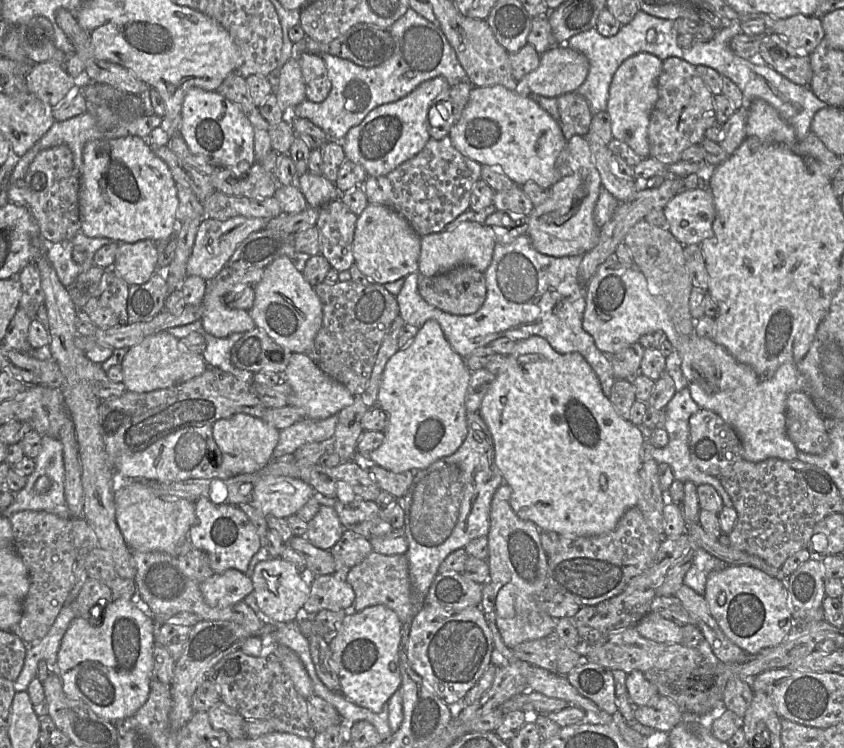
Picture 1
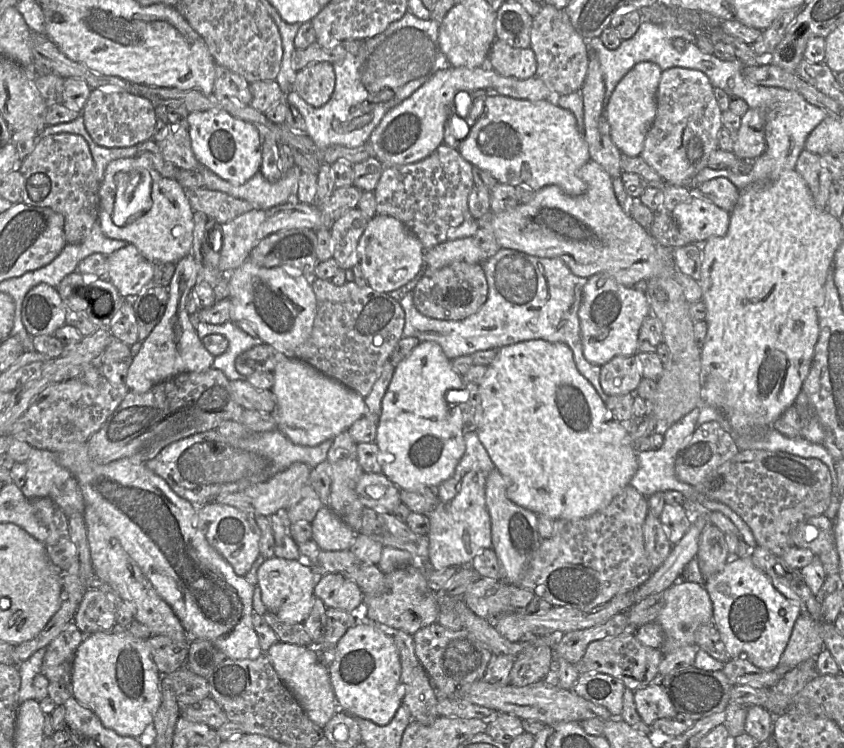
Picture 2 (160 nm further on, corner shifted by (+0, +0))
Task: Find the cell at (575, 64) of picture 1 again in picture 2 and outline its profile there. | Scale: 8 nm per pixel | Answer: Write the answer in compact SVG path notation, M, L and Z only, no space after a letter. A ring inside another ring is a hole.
M453 66L439 70L421 85L411 96L390 109L369 137L368 143L375 157L384 166L400 166L418 162L431 155L443 143L444 127L455 112L454 99L459 92L477 90L496 92L499 95L525 100L549 100L556 95L537 76L519 80L506 77L489 66L475 68Z

